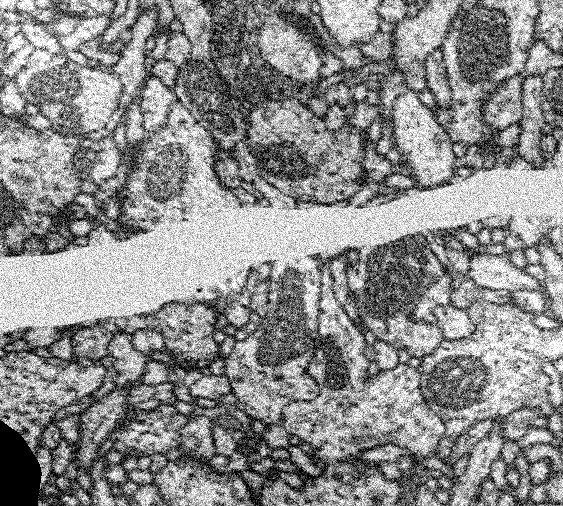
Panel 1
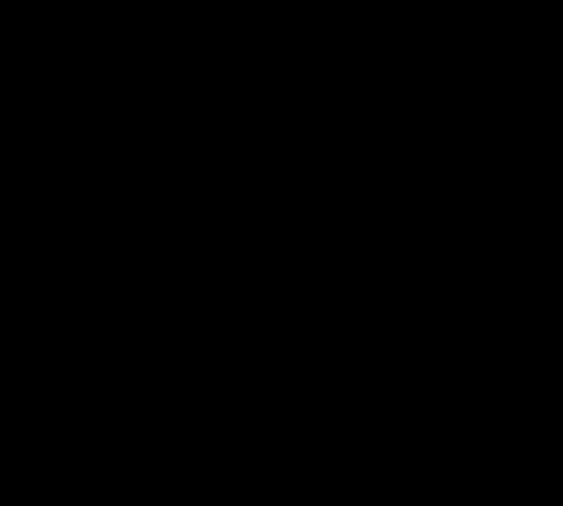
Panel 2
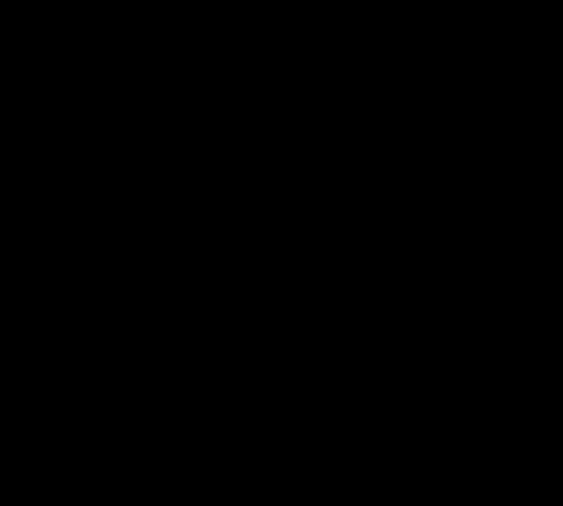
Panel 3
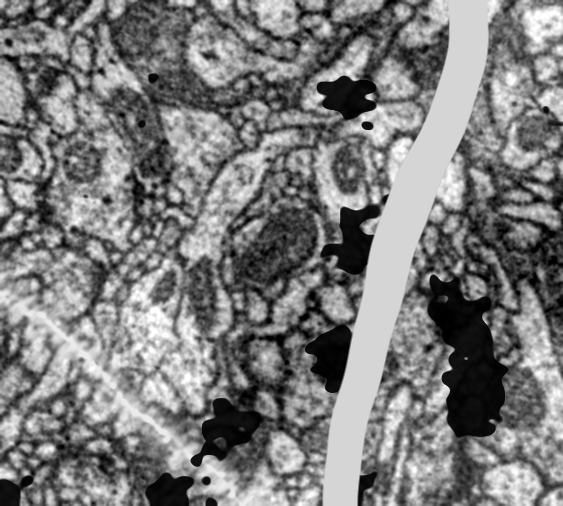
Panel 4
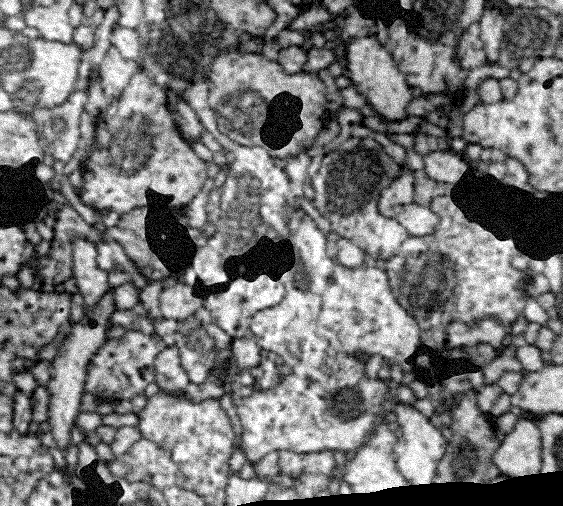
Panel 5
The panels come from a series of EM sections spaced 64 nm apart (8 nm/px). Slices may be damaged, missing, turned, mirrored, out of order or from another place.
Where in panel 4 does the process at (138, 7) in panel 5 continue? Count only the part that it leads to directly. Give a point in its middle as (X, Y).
(81, 54)

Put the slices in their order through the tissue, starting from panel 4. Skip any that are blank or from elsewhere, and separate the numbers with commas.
4, 1, 5

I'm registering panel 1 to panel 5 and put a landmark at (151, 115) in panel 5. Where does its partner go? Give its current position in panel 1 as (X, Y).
(190, 152)

